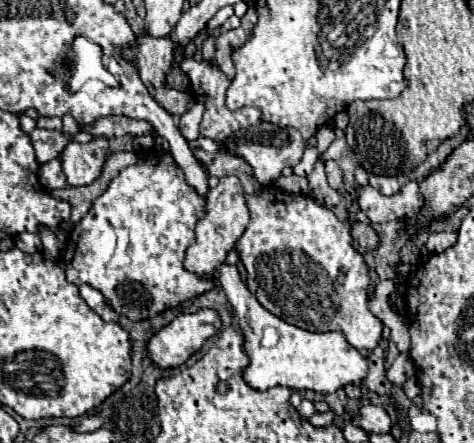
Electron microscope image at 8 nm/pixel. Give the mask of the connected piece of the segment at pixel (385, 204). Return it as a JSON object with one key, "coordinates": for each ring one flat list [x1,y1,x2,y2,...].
{"coordinates":[[411,180,395,196,383,196,371,186,359,188,357,204,371,222,383,224,389,220,415,216,423,208,423,196,419,194,419,184]]}

